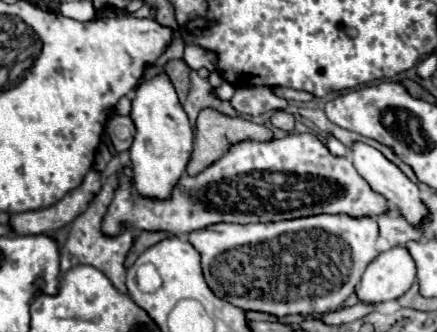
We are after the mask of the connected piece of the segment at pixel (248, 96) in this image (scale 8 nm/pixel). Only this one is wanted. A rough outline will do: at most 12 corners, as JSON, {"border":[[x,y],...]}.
{"border":[[236,87],[230,103],[238,113],[258,117],[284,109],[288,101],[270,87]]}

